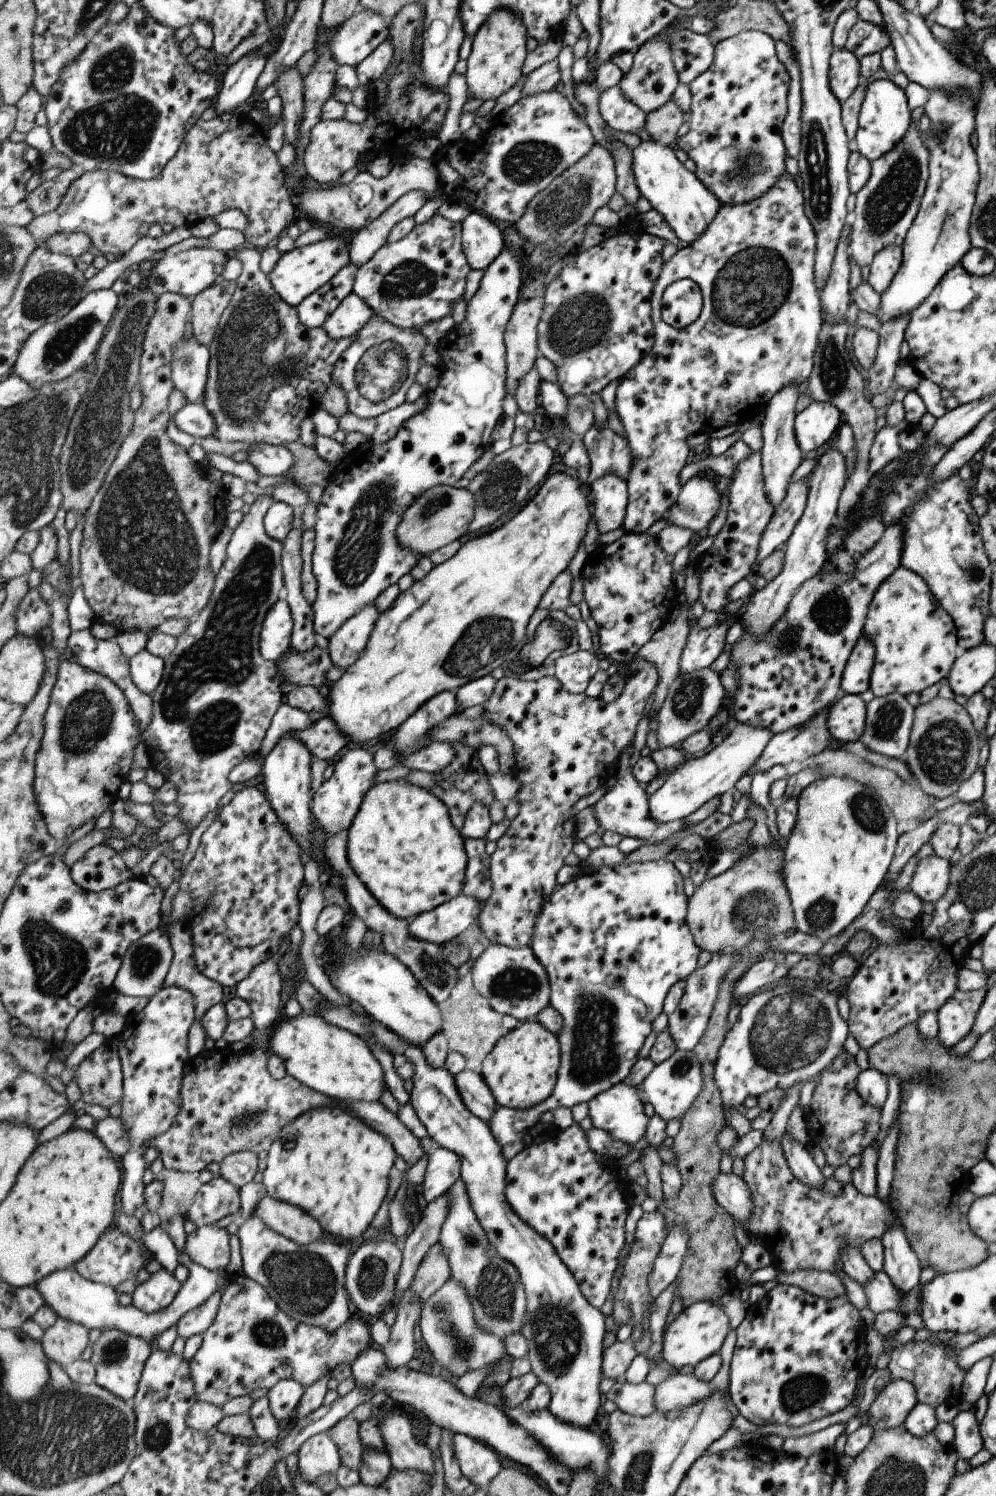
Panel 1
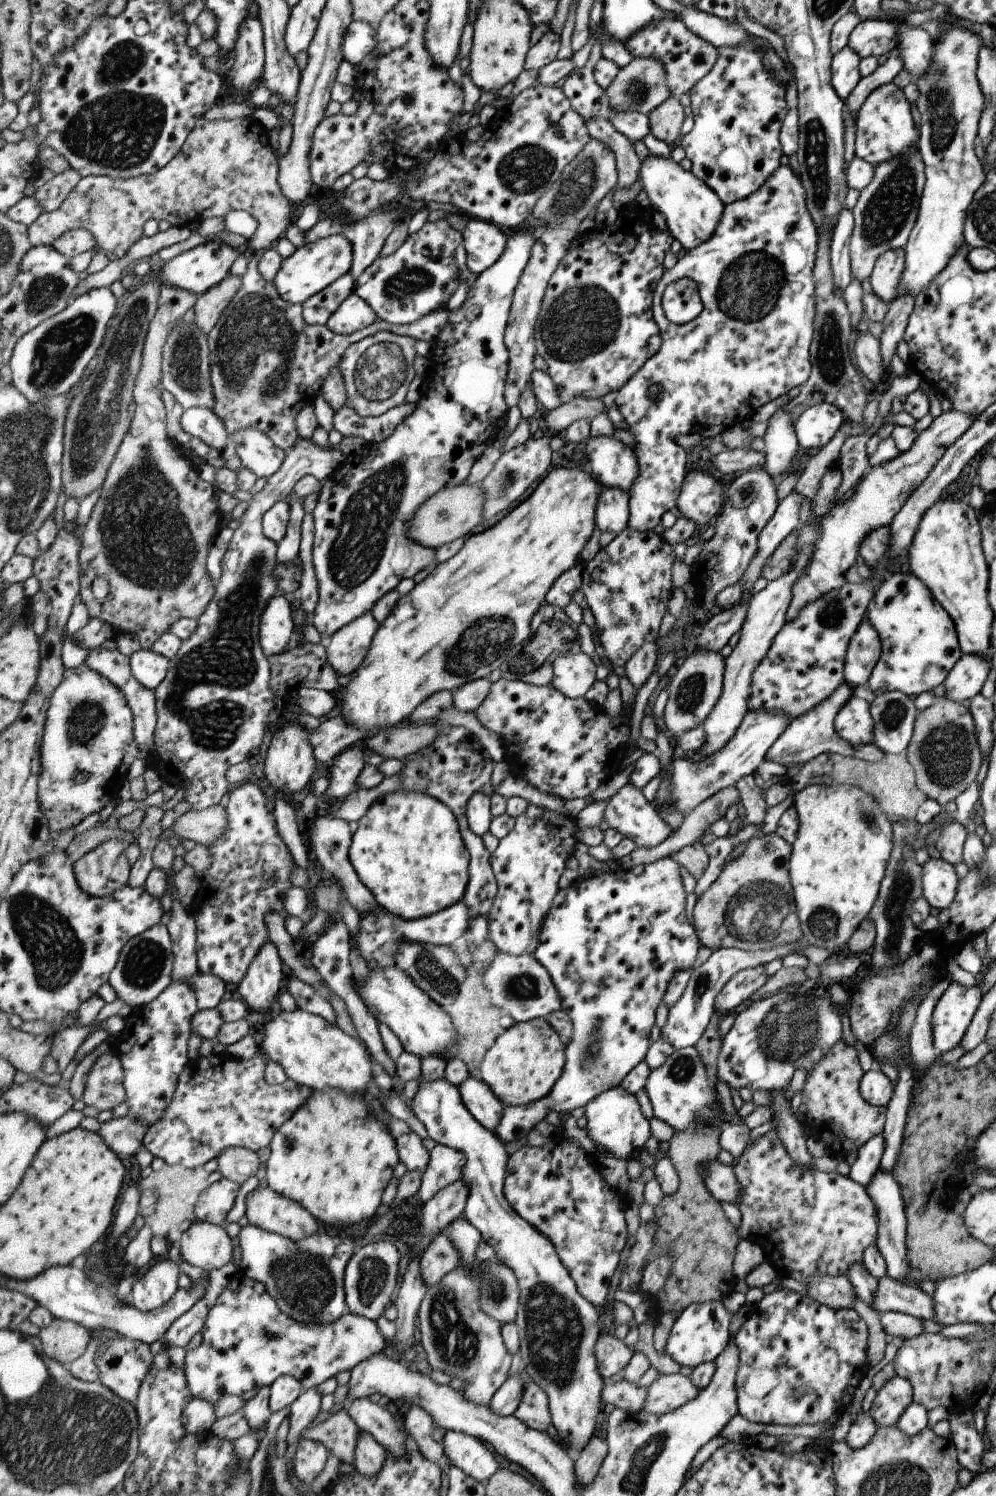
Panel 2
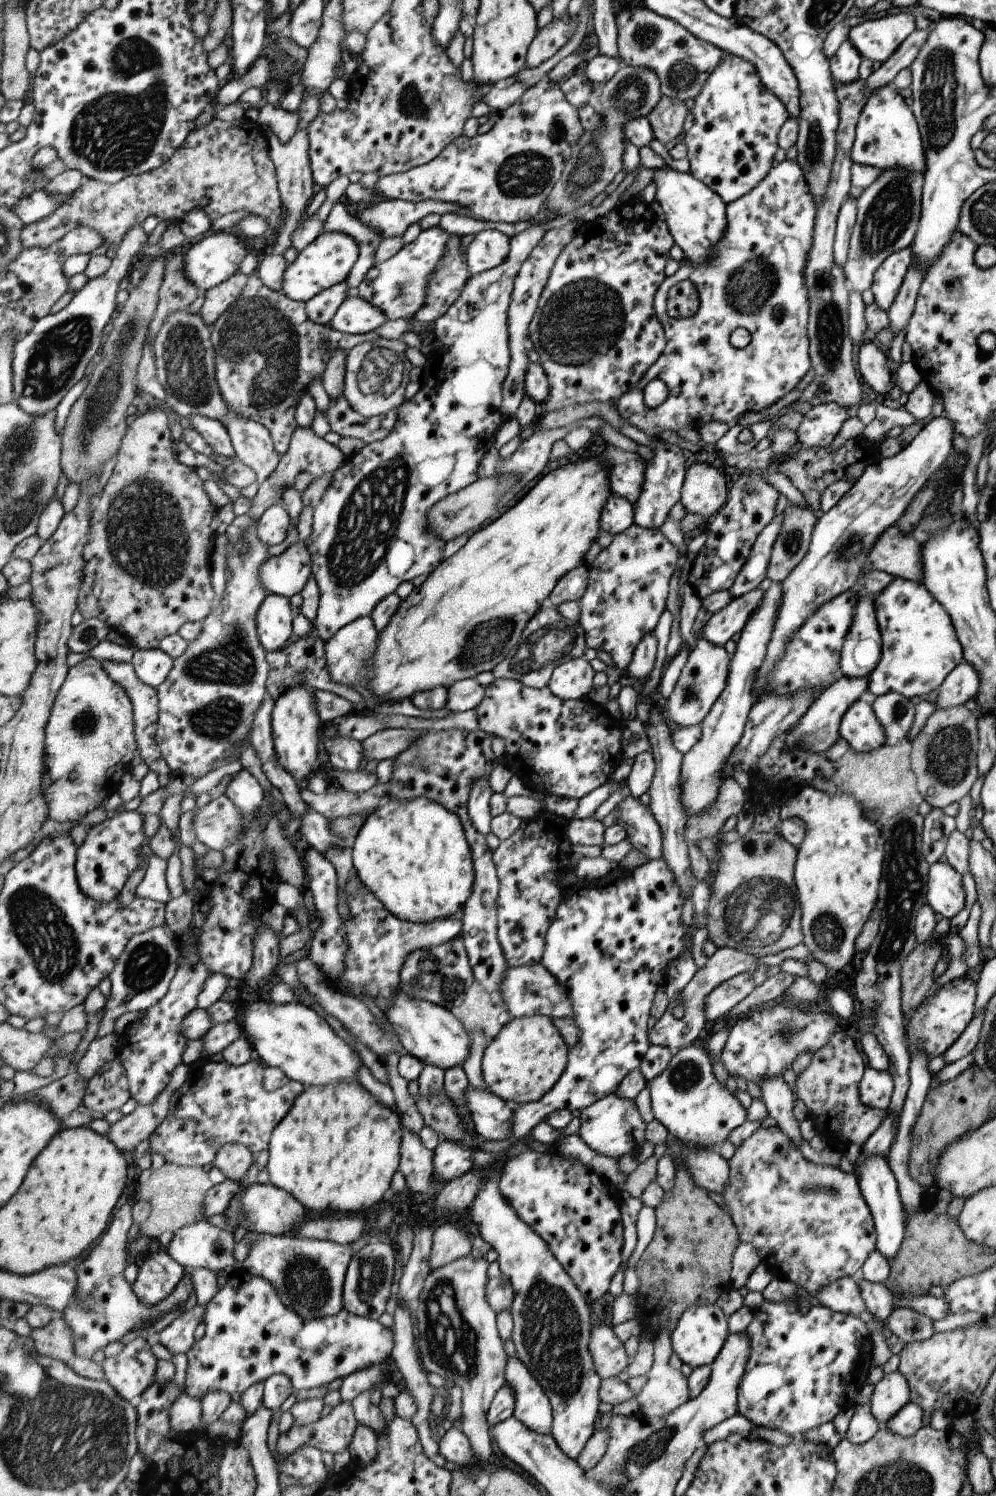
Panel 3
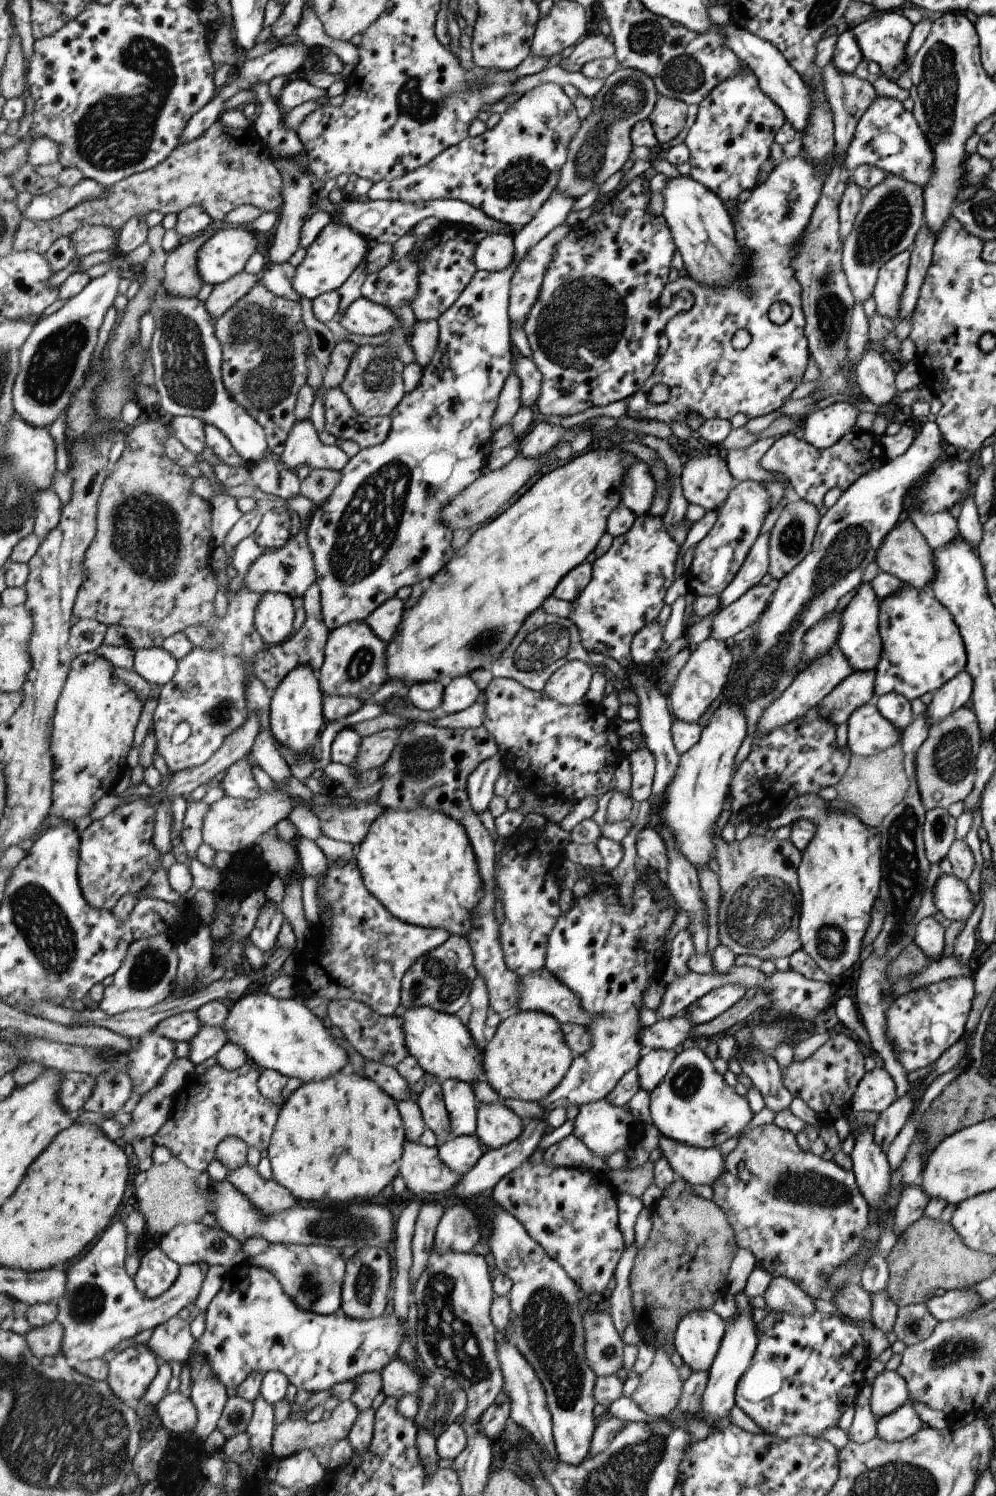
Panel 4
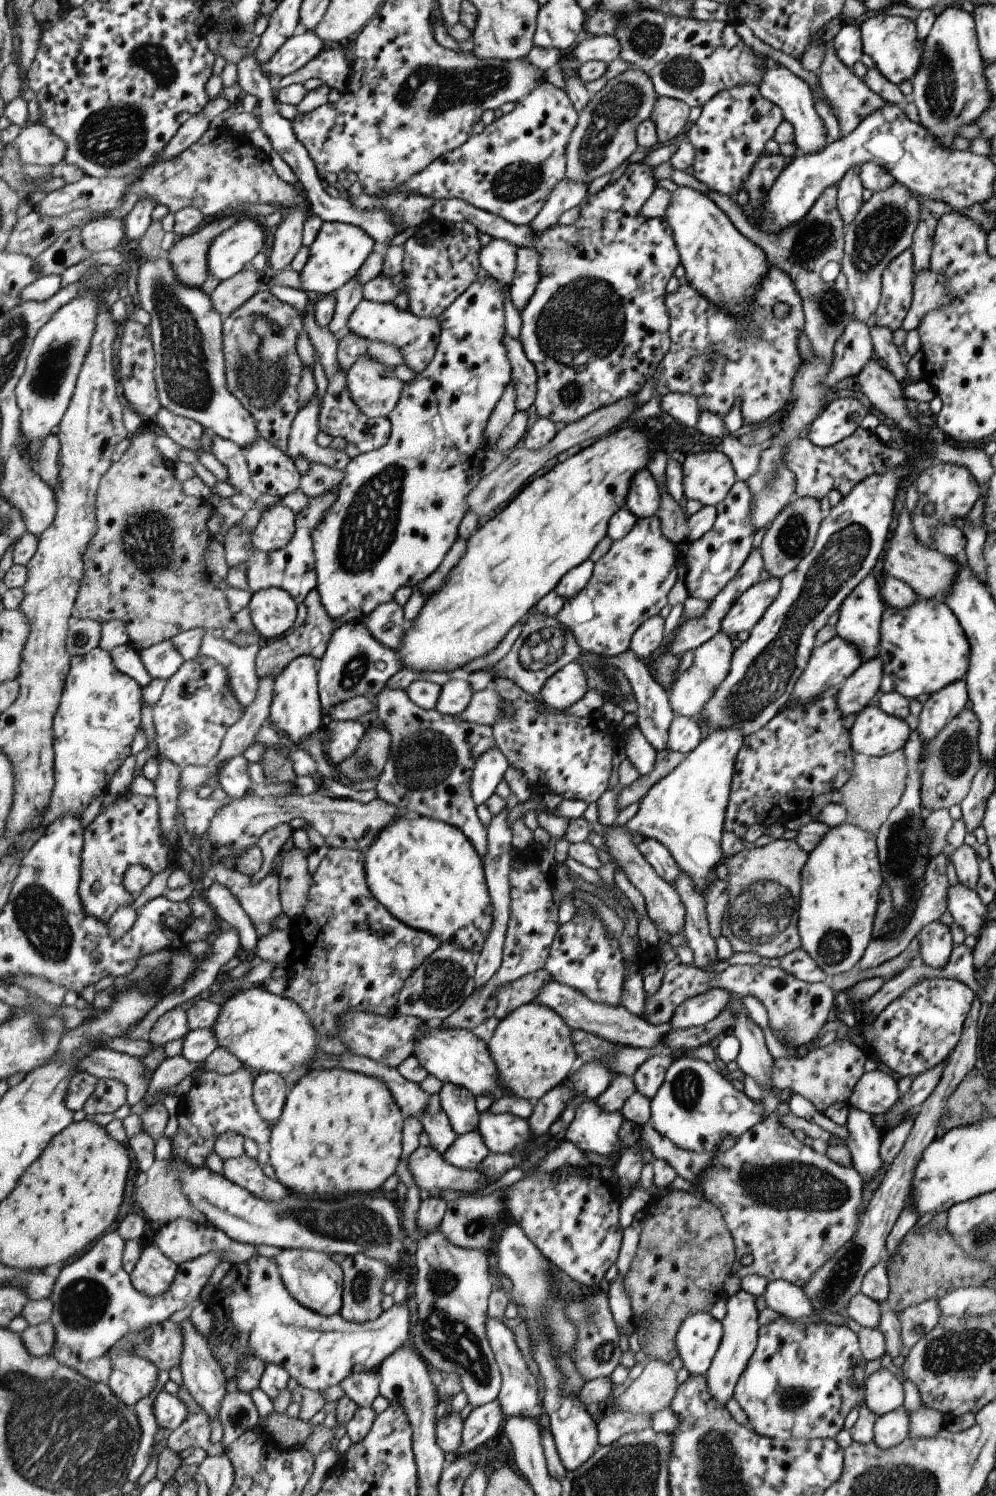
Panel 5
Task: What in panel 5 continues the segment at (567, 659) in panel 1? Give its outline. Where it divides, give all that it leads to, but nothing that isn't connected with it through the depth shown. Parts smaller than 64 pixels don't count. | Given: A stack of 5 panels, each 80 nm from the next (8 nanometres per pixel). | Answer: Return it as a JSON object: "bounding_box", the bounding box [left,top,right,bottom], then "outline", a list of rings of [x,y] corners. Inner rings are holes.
{"bounding_box":[539,663,587,711],"outline":[[[579,663],[568,664],[548,680],[539,698],[545,705],[563,711],[587,694],[587,677],[586,670]]]}

